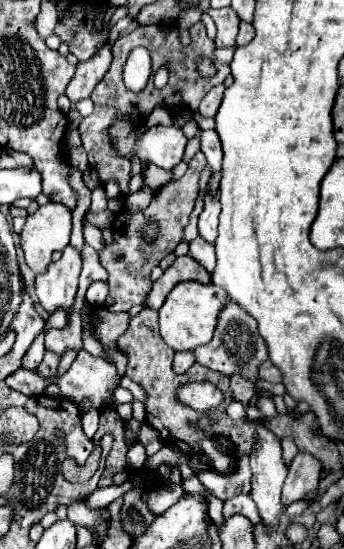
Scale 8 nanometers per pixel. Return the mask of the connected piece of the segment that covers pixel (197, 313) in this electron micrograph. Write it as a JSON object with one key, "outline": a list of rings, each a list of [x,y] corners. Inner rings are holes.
{"outline":[[[182,282],[172,288],[160,312],[160,336],[176,352],[194,350],[202,344],[208,344],[214,334],[214,326],[222,306],[228,302],[228,294],[214,284],[200,282]]]}

